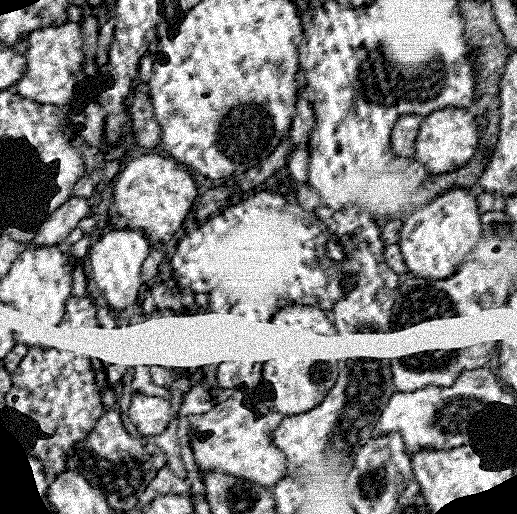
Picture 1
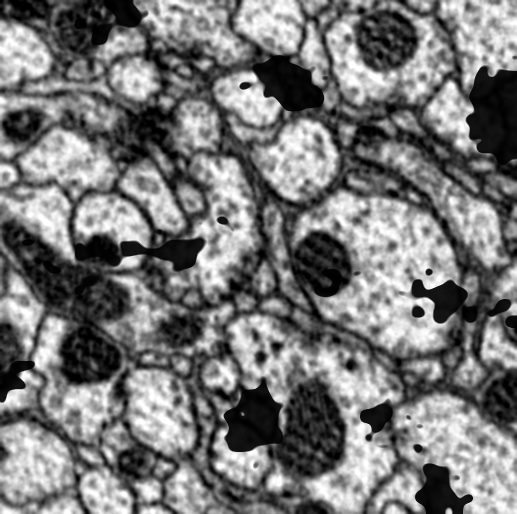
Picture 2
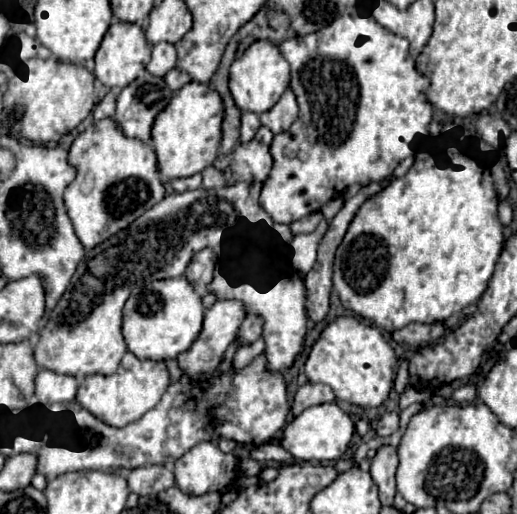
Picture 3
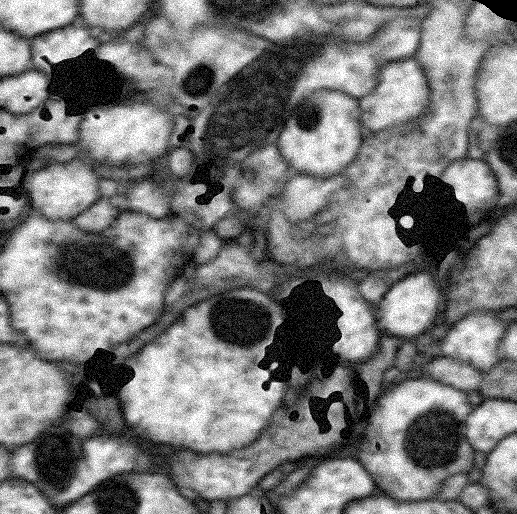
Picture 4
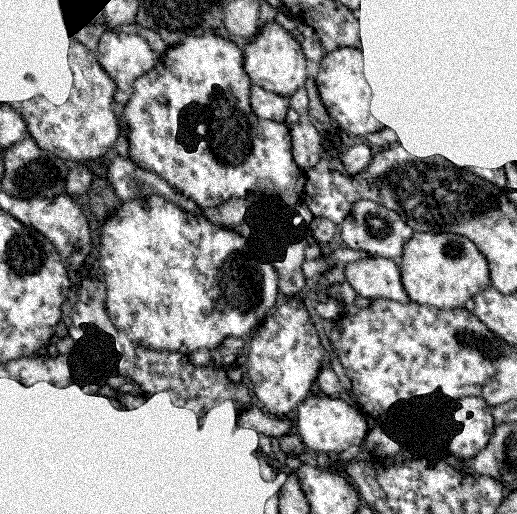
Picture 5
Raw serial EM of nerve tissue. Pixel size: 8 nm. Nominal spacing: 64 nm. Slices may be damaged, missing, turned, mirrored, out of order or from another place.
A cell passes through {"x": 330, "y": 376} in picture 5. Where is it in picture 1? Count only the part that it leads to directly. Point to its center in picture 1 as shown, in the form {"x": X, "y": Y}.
{"x": 148, "y": 270}

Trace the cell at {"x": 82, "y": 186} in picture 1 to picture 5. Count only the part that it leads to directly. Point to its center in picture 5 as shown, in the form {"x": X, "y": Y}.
{"x": 290, "y": 444}

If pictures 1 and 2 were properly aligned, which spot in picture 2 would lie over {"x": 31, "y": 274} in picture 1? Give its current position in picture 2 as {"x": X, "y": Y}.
{"x": 284, "y": 17}

